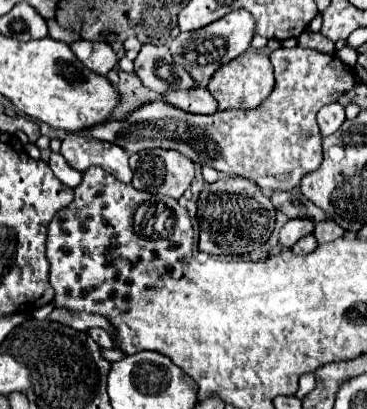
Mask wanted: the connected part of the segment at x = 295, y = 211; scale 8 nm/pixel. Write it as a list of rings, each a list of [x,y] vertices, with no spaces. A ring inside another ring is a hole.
[[[299,189],[273,193],[271,201],[273,201],[275,209],[285,213],[289,219],[309,219],[313,223],[329,221],[329,217],[319,207],[315,207],[307,197],[303,197],[303,193]]]

